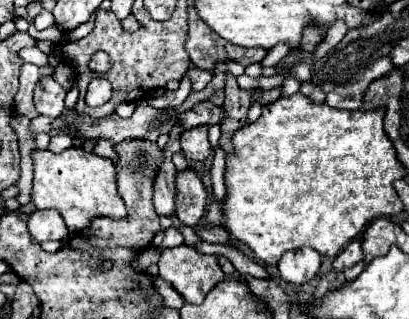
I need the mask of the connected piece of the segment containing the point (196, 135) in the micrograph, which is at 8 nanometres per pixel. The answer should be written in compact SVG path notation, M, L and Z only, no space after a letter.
M196 126L192 130L182 132L180 146L188 160L194 160L194 162L206 160L212 152L212 146L208 144L208 126Z

